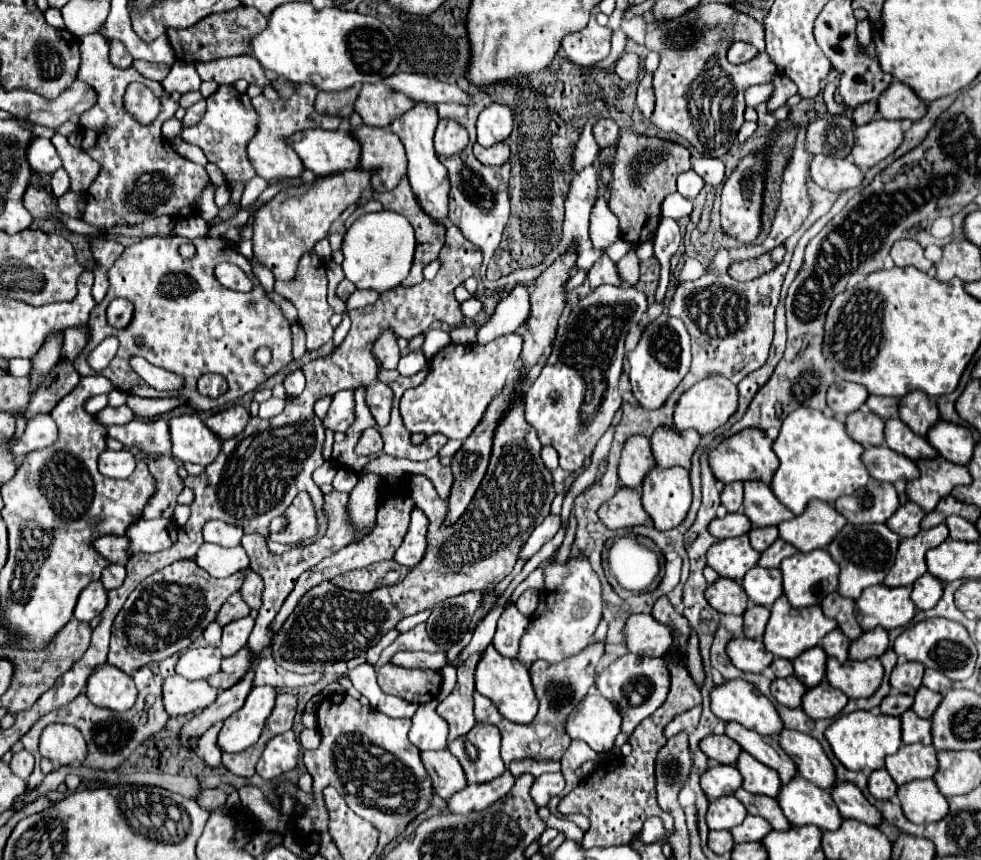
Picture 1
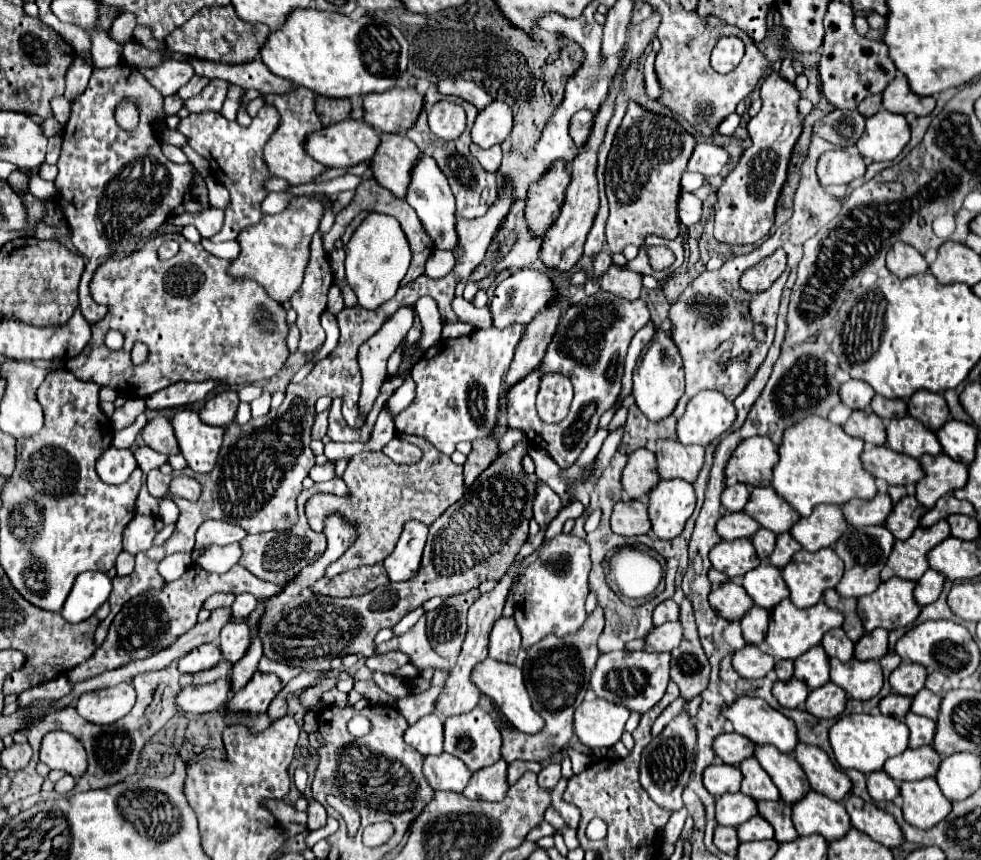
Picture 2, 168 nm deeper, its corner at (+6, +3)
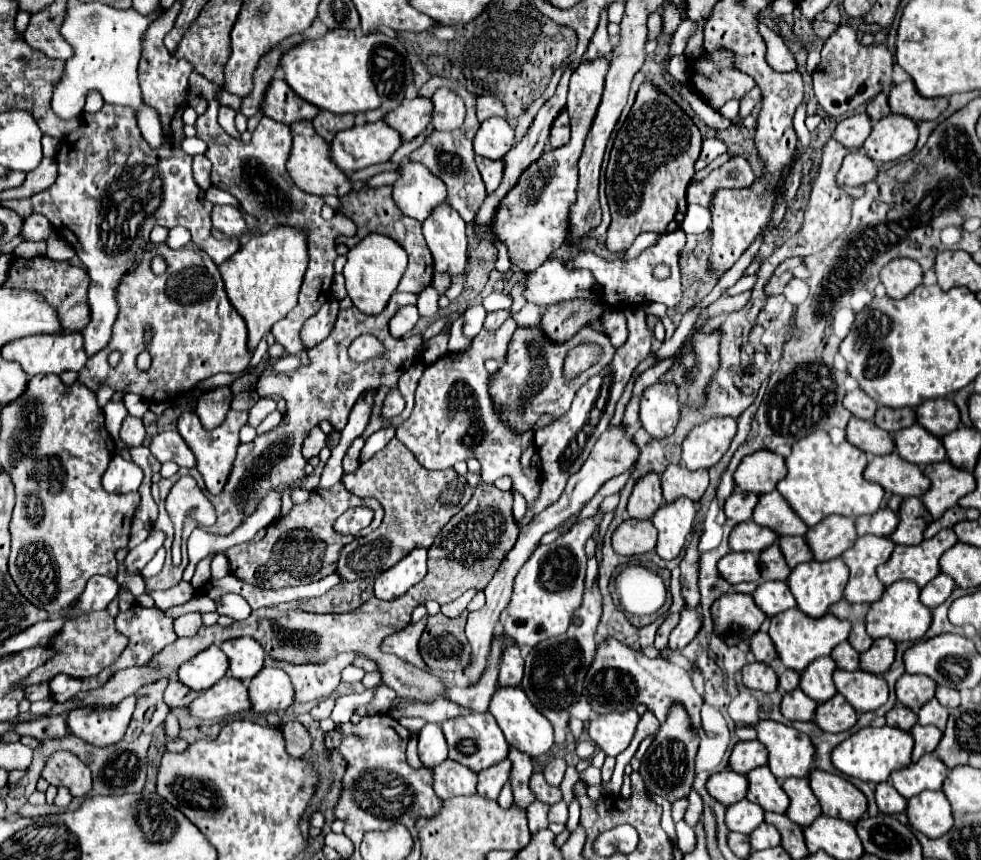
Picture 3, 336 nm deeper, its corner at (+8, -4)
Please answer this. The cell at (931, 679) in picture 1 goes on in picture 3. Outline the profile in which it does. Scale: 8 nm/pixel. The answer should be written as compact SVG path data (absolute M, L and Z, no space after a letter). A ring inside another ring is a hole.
M941 685L937 687L935 697L937 697L937 701L939 701L943 707L949 707L949 709L953 709L953 707L957 707L957 705L961 703L961 699L959 699L959 691L957 691L957 689L941 687Z

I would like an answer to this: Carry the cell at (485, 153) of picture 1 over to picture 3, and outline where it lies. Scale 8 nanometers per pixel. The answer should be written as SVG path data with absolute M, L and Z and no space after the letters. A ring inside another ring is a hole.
M475 157L477 161L477 167L479 167L479 173L485 181L485 187L487 187L487 193L493 193L499 183L501 183L501 177L503 177L503 161L493 161L493 159L485 159L485 157Z

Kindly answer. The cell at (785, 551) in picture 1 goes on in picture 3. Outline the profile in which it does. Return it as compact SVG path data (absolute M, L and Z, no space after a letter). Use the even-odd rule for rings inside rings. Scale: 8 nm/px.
M779 537L779 547L781 547L781 553L785 555L785 561L791 569L799 563L813 559L813 553L809 551L803 537Z

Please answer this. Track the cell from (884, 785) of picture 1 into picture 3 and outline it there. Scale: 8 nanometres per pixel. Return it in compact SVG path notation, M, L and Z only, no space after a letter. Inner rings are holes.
M889 781L879 783L875 787L875 801L881 813L891 813L891 815L905 811L905 805L907 805L907 801L895 791L895 787Z

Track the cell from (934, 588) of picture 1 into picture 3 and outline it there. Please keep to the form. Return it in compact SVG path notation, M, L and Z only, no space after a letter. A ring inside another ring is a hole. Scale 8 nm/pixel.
M937 575L935 579L931 579L923 589L921 589L921 603L929 609L935 609L939 607L953 591L955 583L949 575Z

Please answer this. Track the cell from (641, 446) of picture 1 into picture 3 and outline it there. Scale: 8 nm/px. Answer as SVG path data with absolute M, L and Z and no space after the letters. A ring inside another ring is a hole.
M649 473L649 475L643 475L633 485L627 511L629 511L629 517L633 519L651 519L653 513L661 507L661 503L663 503L663 497L661 497L659 475Z

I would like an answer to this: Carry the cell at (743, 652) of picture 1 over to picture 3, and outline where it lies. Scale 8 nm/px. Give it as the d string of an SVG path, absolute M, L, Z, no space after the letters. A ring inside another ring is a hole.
M761 661L755 663L747 663L743 669L743 685L749 689L759 689L763 693L771 693L777 687L777 675L775 671Z

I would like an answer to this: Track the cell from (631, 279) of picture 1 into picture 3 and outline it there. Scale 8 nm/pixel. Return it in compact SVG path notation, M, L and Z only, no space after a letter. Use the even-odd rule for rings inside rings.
M647 81L639 87L637 99L631 107L631 113L615 137L609 165L605 171L607 201L609 201L609 209L611 209L611 225L609 225L607 241L605 241L609 251L617 253L617 251L631 247L635 237L641 233L647 233L647 231L663 235L663 233L677 231L681 227L681 221L687 211L685 191L695 173L693 165L701 153L701 141L703 139L701 139L699 129L669 97L661 95Z

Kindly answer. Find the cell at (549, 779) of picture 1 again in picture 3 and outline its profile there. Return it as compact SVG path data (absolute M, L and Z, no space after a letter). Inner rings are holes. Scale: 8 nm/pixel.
M551 759L547 763L547 767L543 769L543 775L545 775L545 781L553 787L559 787L561 779L563 779L563 773L565 773L565 759Z

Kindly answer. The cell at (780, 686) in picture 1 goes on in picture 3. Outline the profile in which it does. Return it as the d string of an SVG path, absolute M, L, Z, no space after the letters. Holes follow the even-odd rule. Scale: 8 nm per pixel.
M801 689L785 693L783 701L781 701L781 713L783 713L783 717L787 717L791 721L811 721L815 707L817 707L817 703L813 699L809 699Z

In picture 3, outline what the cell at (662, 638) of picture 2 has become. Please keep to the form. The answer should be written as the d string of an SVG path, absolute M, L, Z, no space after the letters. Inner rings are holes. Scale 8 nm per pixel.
M683 609L677 627L669 635L669 649L671 651L683 649L697 635L699 627L701 627L701 615L695 609Z

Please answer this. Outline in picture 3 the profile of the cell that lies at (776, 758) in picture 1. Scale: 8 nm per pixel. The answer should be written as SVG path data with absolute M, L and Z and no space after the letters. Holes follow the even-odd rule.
M785 779L783 781L783 791L789 795L789 809L787 809L787 817L797 823L797 825L811 825L815 817L821 815L821 807L817 797L813 795L809 781L807 779Z

